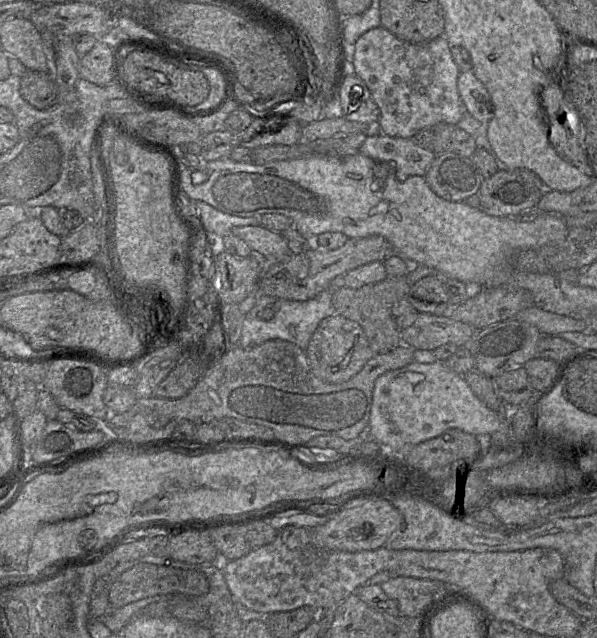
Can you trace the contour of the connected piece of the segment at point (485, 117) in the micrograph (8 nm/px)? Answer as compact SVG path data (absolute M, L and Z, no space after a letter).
M472 70L460 72L458 91L467 111L478 121L488 123L494 115L494 105L485 85Z

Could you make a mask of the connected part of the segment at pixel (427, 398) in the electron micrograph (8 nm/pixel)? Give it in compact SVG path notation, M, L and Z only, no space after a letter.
M436 360L432 363L413 361L405 367L380 375L375 381L368 423L369 434L375 441L390 446L396 456L401 448L413 447L423 441L435 438L451 428L460 429L478 437L488 437L500 427L500 415L489 409L473 393L463 375L458 375L450 369L445 361Z

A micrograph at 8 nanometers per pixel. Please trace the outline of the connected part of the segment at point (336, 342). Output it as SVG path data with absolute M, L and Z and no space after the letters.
M340 314L326 317L320 322L305 352L313 374L327 383L348 381L375 355L363 328Z

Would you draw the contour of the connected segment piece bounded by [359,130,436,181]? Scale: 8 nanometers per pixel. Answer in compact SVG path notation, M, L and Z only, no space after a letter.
M373 130L368 135L359 152L381 162L395 162L396 177L405 181L410 176L425 176L431 167L436 154L420 146L413 138L391 137L381 131Z

